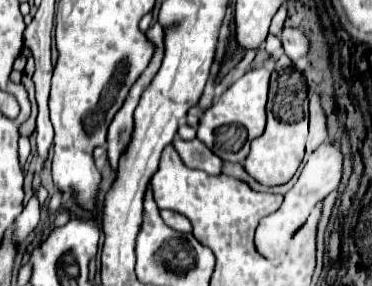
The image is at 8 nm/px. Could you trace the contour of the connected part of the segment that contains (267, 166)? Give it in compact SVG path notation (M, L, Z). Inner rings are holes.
M269 113L267 127L265 133L257 139L253 139L251 143L251 153L245 159L245 169L251 177L255 177L259 183L263 185L283 185L287 183L295 171L299 169L301 161L303 161L303 153L305 153L305 141L307 141L307 125L309 125L309 117L297 121L297 123L285 123L275 119L273 113Z

